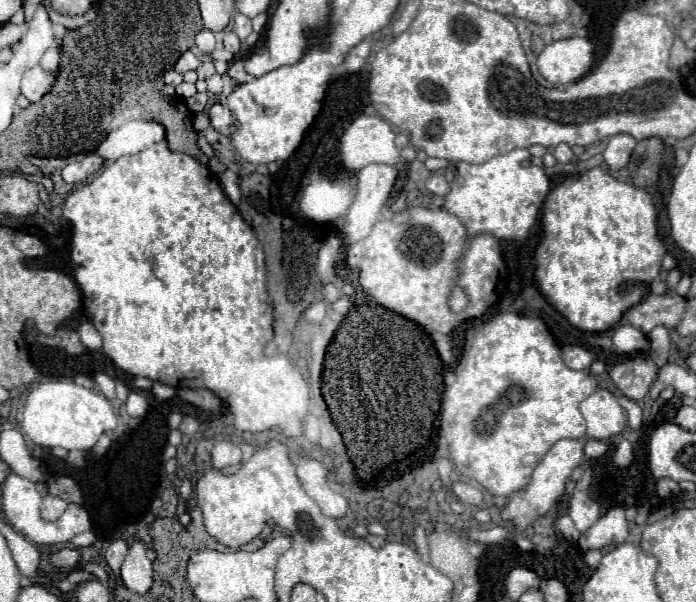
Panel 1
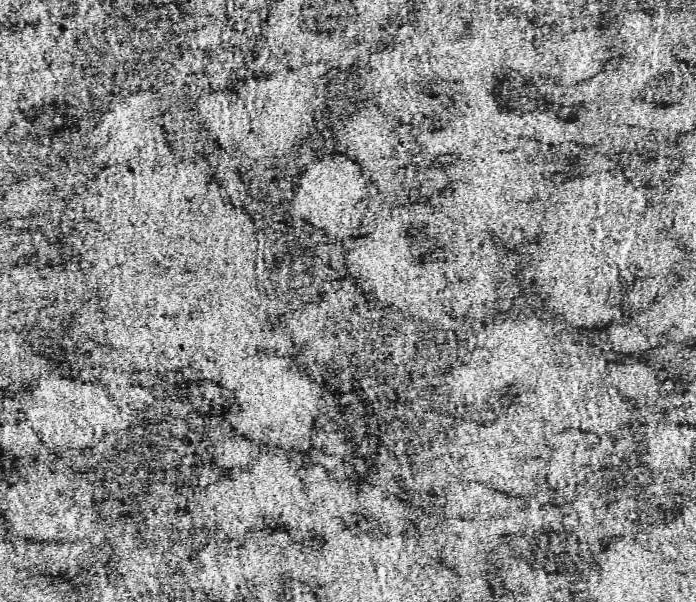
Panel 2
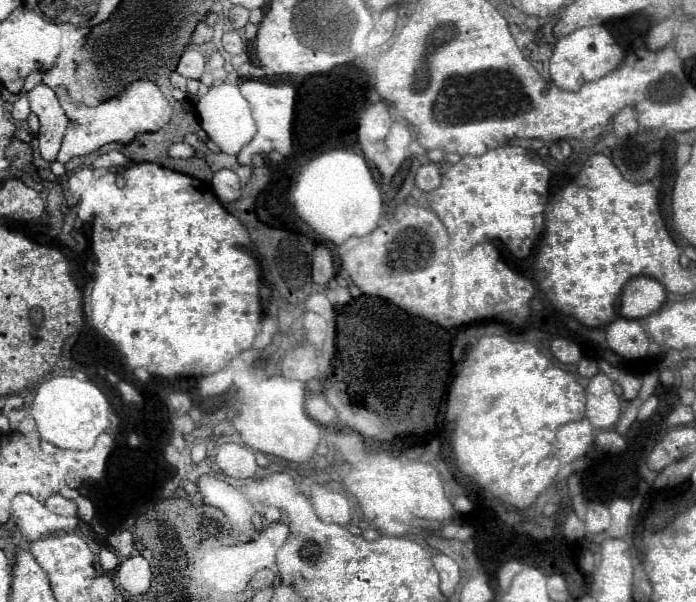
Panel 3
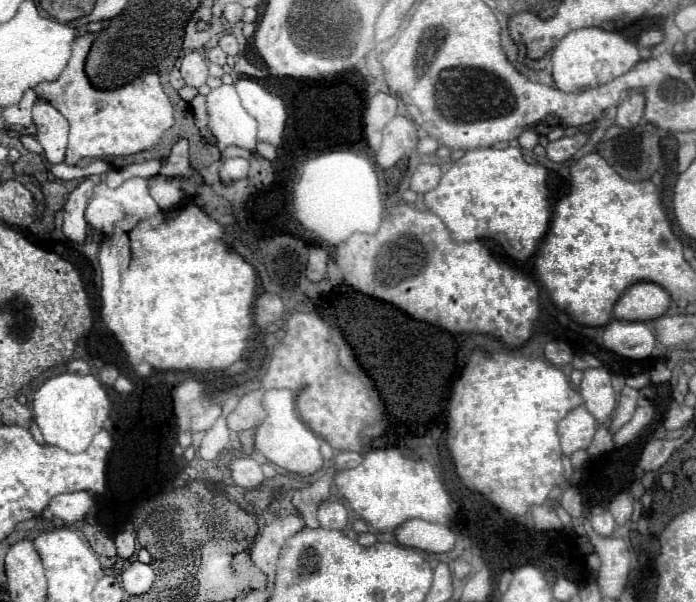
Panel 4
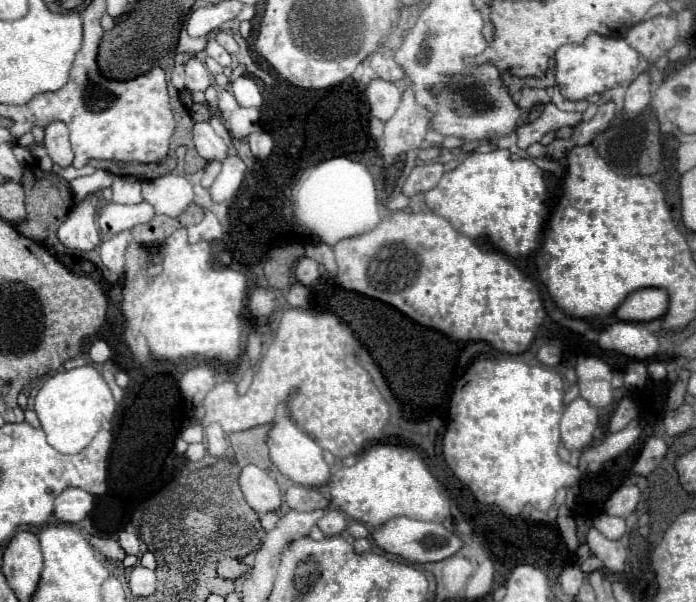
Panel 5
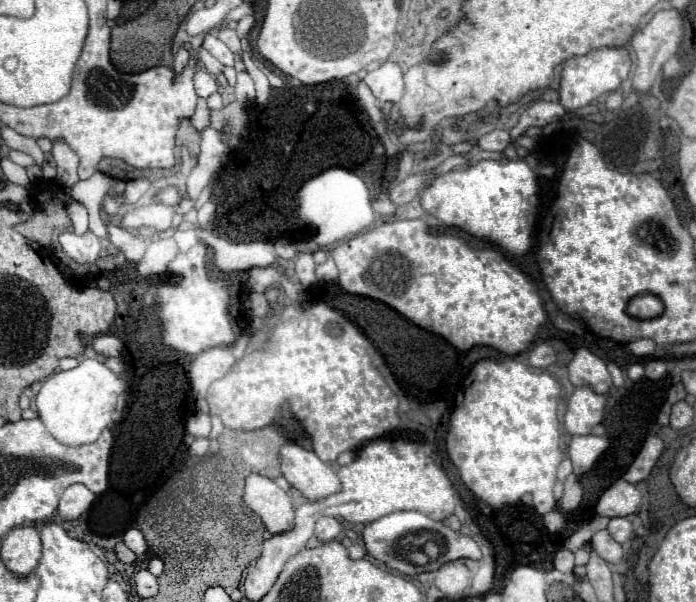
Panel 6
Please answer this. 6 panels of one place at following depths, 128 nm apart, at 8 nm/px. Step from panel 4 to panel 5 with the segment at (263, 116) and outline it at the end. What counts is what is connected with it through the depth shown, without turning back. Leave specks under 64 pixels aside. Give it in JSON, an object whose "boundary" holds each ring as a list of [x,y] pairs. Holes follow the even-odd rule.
{"boundary":[[[240,76],[230,86],[240,106],[256,106],[256,108],[262,106],[262,94],[250,76]]]}

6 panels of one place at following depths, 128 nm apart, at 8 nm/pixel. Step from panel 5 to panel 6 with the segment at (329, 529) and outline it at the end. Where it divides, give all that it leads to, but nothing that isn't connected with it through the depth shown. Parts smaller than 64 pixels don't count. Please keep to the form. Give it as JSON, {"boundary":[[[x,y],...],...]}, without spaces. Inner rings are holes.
{"boundary":[[[320,518],[316,522],[316,536],[320,542],[330,542],[330,540],[336,540],[340,534],[342,534],[342,522],[336,520],[336,518]]]}

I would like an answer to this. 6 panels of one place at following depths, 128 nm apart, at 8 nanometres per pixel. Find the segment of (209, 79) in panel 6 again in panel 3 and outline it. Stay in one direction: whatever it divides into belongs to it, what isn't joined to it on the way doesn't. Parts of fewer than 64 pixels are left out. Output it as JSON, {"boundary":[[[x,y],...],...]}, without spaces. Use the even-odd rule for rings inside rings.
{"boundary":[[[186,50],[178,62],[176,72],[182,74],[188,80],[200,80],[206,70],[206,56],[200,54],[198,50]]]}

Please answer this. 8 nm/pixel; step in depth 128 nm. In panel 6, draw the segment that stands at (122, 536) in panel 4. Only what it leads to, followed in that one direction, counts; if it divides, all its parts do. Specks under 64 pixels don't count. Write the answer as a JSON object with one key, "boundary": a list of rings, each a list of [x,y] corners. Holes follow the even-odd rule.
{"boundary":[[[138,528],[126,530],[126,534],[124,534],[124,544],[126,544],[136,556],[142,556],[142,554],[148,552],[146,538],[144,538],[144,534],[142,534]]]}

